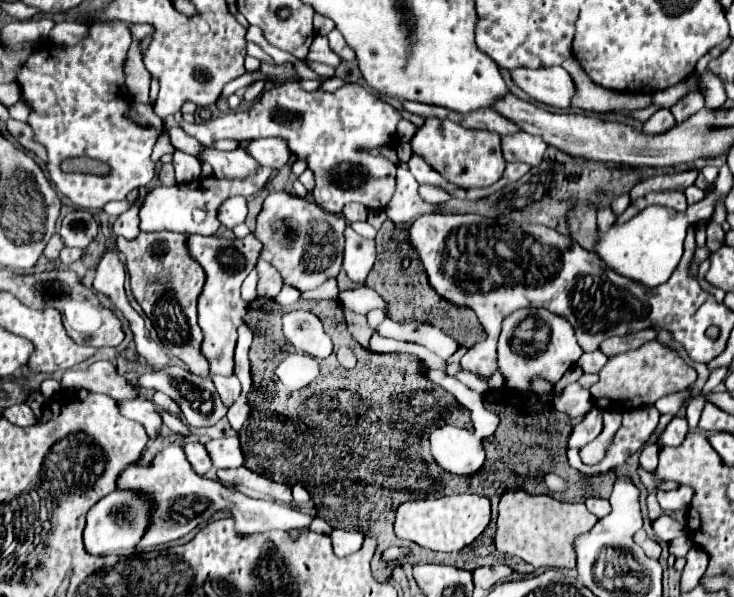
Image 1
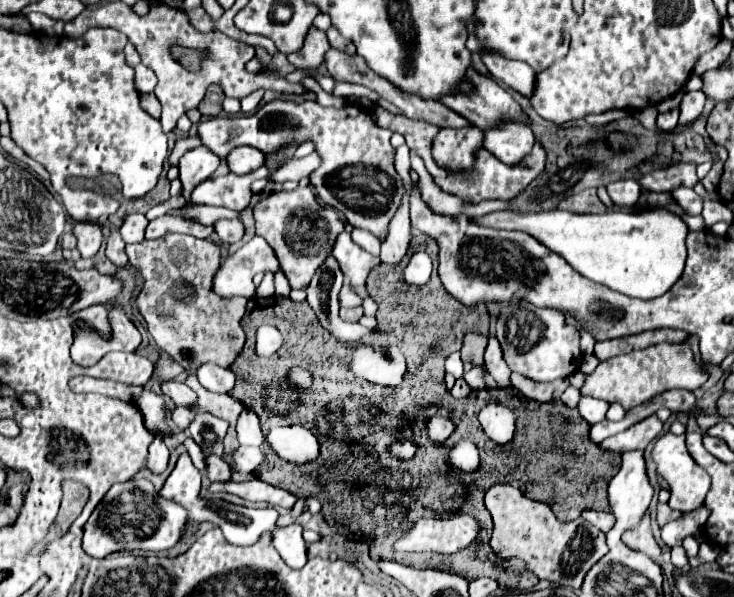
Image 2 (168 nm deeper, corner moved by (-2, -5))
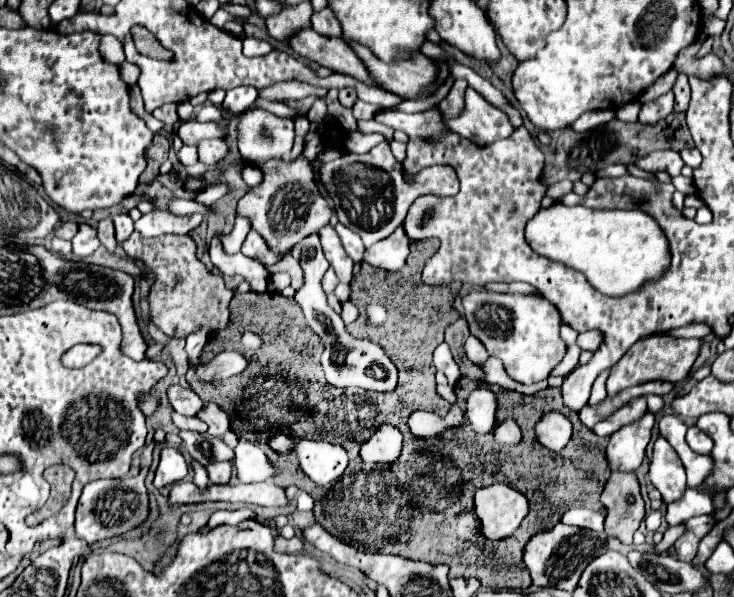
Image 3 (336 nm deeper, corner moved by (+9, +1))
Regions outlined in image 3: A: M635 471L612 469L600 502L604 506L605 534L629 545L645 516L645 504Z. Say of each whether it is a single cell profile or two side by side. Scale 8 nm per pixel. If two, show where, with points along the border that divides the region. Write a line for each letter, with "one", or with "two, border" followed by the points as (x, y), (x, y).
A: one

